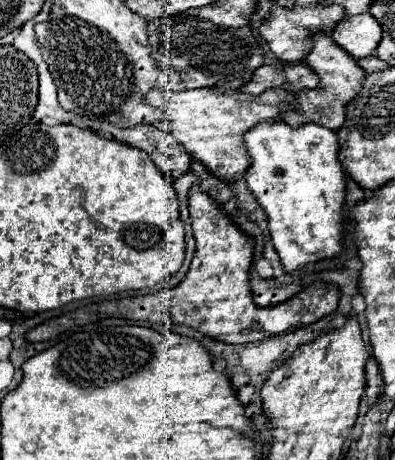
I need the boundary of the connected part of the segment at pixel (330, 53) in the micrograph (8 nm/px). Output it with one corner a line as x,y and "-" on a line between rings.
318,33
314,37
314,47
312,53
306,57
308,67
320,75
320,85
312,91
300,91
296,95
296,103
300,113
288,113
288,123
290,127
302,127
306,123
318,123
322,127
328,127
332,131
342,129
344,119
346,119
346,105
354,99
354,95
360,93
362,83
366,79
366,73
362,67
358,67
356,59
350,59
342,47
338,47
330,35

